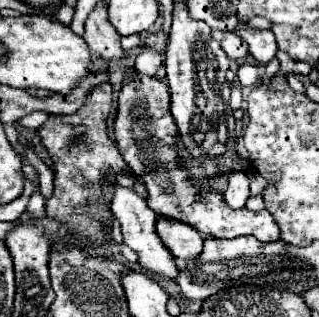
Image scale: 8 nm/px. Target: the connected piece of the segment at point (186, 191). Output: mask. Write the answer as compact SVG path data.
M129 72L121 84L119 108L115 118L115 140L117 148L127 162L127 166L143 180L147 186L147 204L159 216L185 222L197 228L201 234L213 238L235 238L235 236L255 236L261 242L279 240L279 228L267 210L251 212L247 208L233 210L223 202L223 194L207 192L199 188L199 180L189 174L179 156L177 126L169 110L169 88L159 82L159 78L149 74Z

